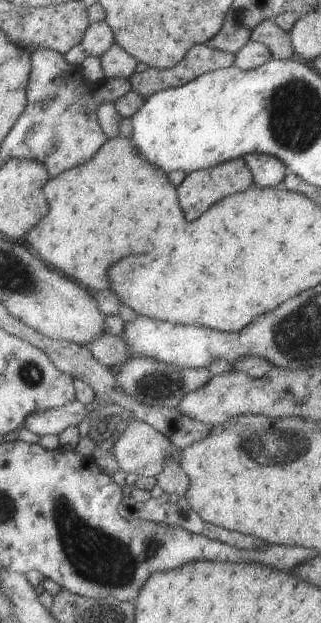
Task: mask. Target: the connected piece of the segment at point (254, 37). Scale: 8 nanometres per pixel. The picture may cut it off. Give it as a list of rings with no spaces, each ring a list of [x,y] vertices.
[[[264,19],[254,26],[249,40],[264,44],[274,59],[289,59],[295,53],[290,42],[290,33],[278,28],[271,19]]]

